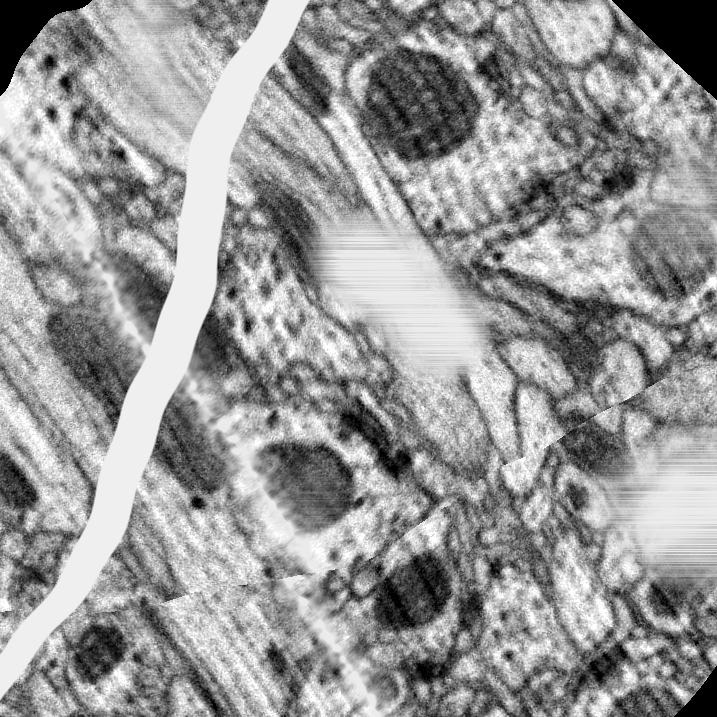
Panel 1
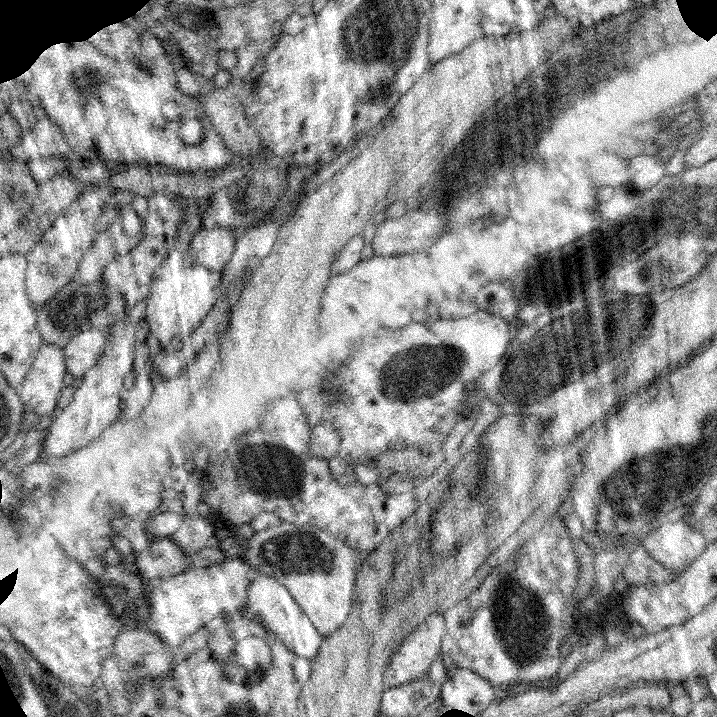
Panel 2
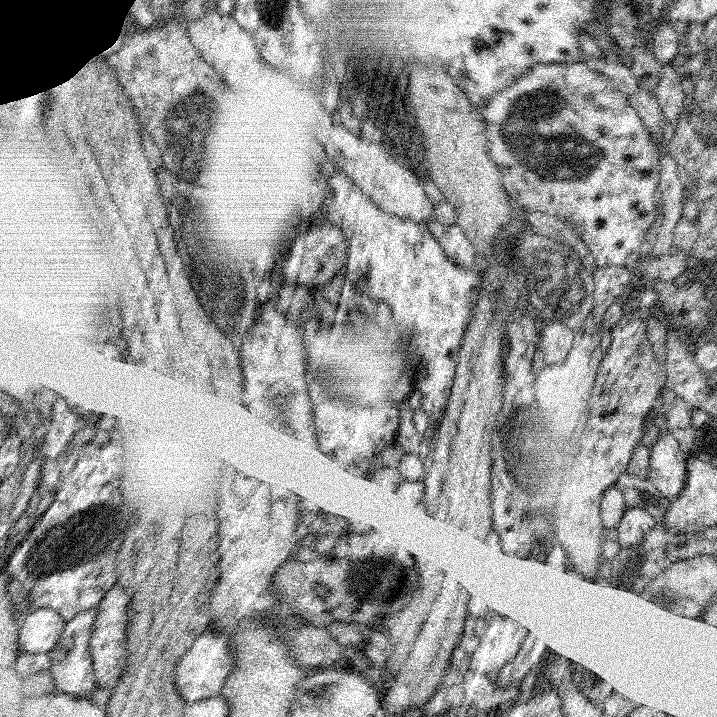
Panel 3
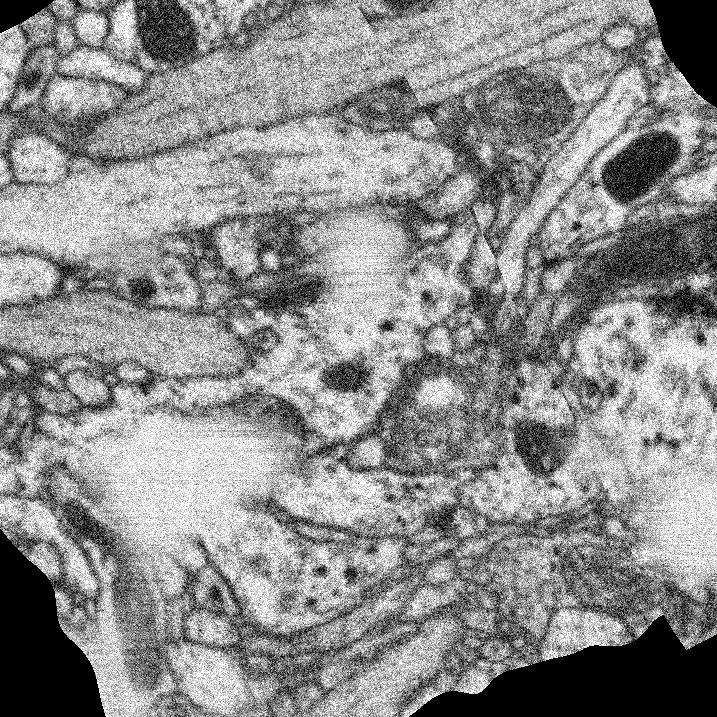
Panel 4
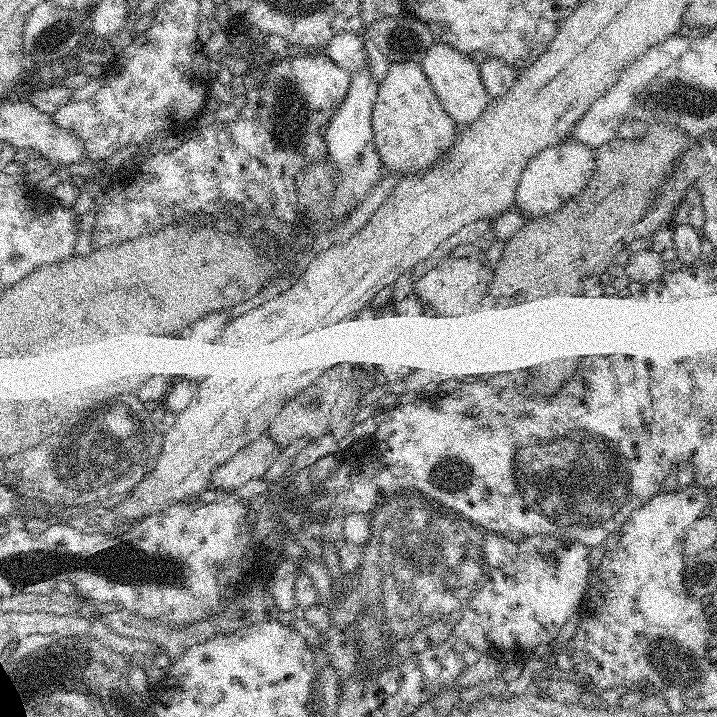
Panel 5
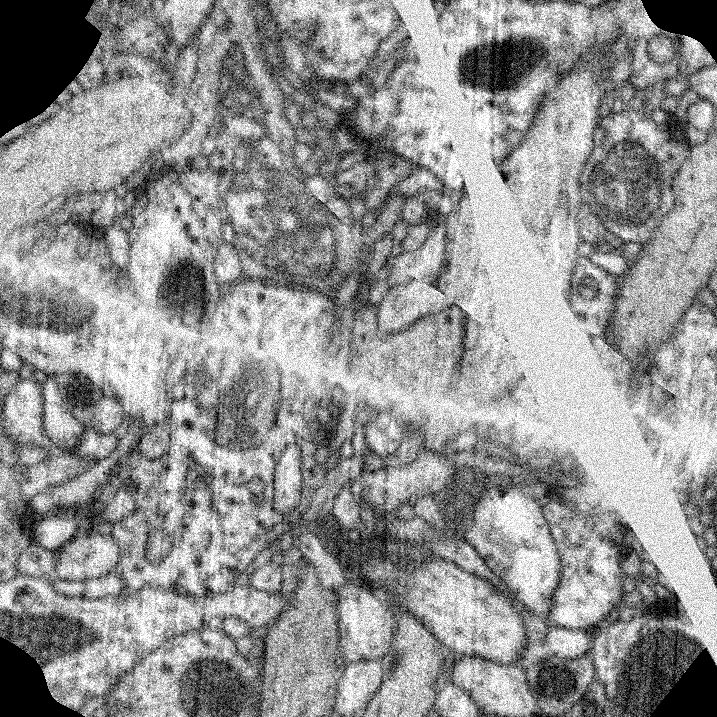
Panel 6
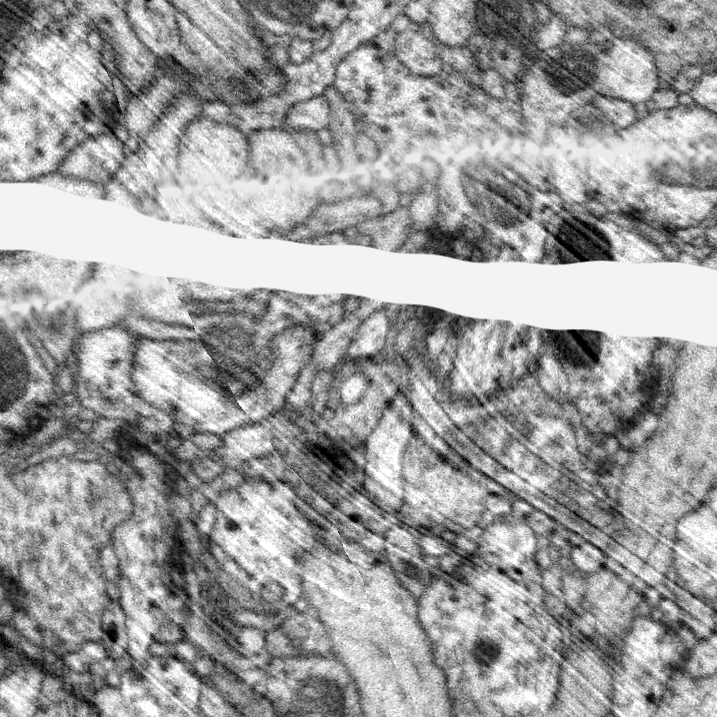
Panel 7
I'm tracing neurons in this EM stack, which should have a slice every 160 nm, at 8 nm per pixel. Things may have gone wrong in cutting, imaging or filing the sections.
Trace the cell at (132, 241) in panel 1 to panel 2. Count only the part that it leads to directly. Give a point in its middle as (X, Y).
(548, 226)

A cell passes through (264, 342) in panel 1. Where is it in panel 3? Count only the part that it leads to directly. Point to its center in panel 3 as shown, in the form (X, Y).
(430, 300)

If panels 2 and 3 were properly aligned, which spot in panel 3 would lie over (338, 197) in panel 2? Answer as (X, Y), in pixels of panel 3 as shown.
(502, 232)

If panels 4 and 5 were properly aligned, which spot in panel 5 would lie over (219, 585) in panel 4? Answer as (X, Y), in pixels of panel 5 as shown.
(692, 570)

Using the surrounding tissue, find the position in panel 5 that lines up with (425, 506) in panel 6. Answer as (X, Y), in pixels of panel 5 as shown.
(410, 259)

